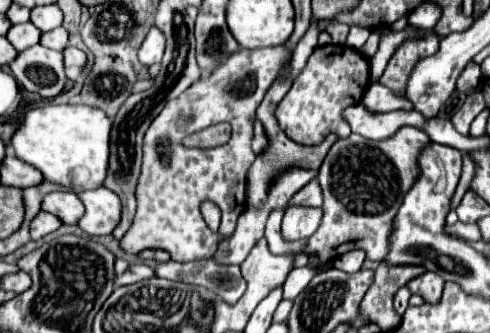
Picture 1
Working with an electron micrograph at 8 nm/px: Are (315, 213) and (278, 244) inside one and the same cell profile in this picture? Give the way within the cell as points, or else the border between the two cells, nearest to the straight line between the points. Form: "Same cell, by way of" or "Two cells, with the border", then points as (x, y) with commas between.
Two cells, with the border (284, 209), (283, 219), (281, 222), (282, 235), (288, 241), (302, 240), (303, 238), (308, 238)

